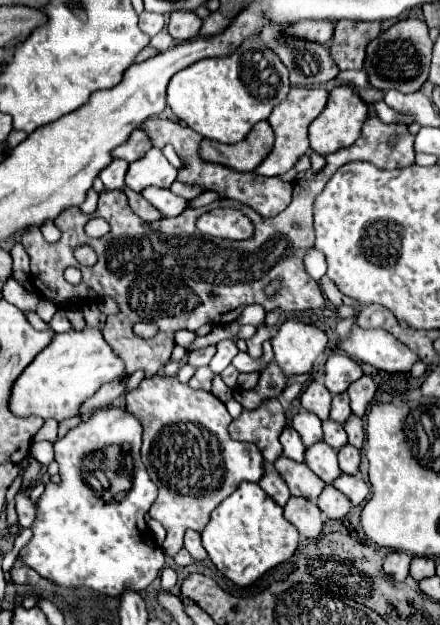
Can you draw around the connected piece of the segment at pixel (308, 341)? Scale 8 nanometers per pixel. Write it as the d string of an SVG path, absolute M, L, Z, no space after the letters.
M287 320L271 338L275 362L285 376L305 374L313 368L315 358L327 346L327 334L317 326L299 320Z

